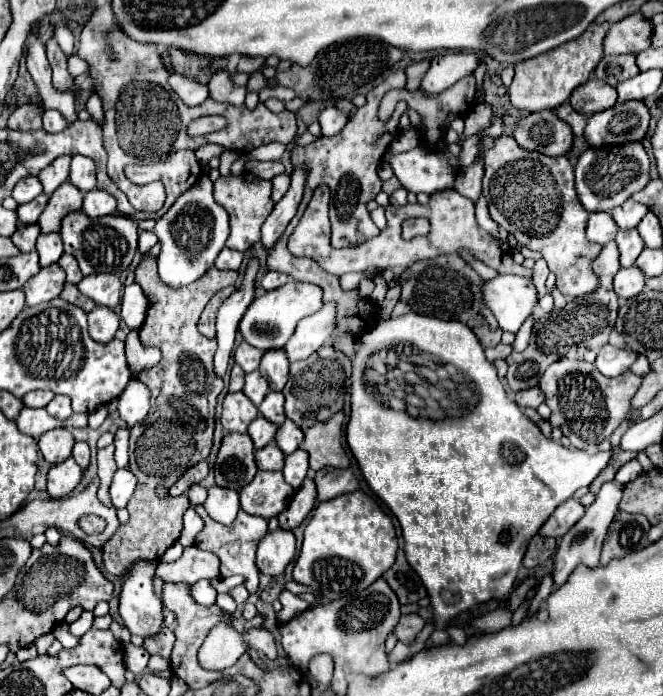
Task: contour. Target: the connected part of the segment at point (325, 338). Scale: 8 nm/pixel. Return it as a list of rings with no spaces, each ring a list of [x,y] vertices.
[[[325,304],[319,312],[303,318],[297,324],[291,340],[285,344],[287,358],[291,362],[295,362],[295,360],[305,360],[313,352],[317,352],[325,342],[329,342],[333,322],[335,322],[335,306],[333,304]]]

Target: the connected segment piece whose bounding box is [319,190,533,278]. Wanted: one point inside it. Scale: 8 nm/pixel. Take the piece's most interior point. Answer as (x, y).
(452, 216)

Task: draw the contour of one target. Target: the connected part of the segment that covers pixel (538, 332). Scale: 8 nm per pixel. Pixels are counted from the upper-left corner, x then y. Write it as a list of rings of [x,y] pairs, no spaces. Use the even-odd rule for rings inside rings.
[[[613,240],[603,246],[603,250],[597,256],[597,260],[593,262],[593,266],[595,266],[595,274],[599,278],[599,288],[595,292],[591,292],[589,296],[579,296],[579,298],[567,302],[565,308],[559,308],[559,310],[555,308],[555,310],[547,312],[545,316],[541,316],[535,324],[529,346],[521,354],[511,352],[505,358],[509,364],[507,384],[513,392],[537,386],[545,368],[551,366],[553,362],[561,360],[567,354],[567,348],[575,346],[575,338],[577,338],[577,346],[585,346],[587,350],[599,350],[609,342],[609,334],[615,326],[617,308],[619,308],[617,294],[613,292],[613,276],[621,268],[619,266],[619,250]],[[545,328],[549,328],[549,330],[545,330]]]

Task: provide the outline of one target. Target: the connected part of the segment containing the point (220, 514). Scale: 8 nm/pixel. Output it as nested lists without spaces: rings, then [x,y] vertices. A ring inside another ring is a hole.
[[[211,486],[207,492],[209,496],[203,504],[205,510],[209,512],[209,516],[213,516],[215,522],[229,526],[239,512],[239,494],[221,486]]]

